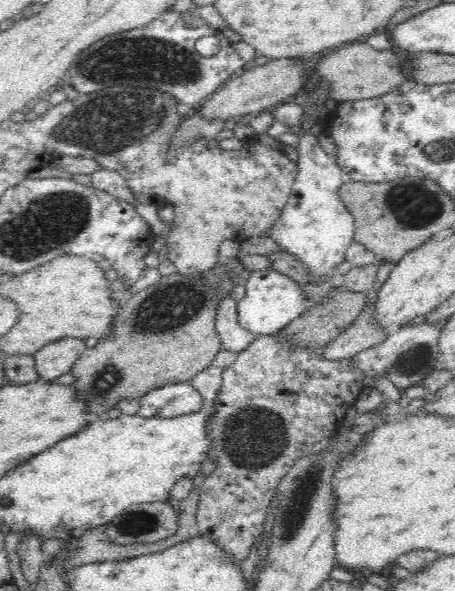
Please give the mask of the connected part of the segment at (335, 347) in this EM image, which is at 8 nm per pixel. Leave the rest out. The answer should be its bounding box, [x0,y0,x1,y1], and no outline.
[323,262,397,360]

